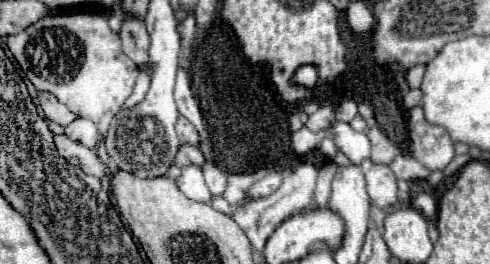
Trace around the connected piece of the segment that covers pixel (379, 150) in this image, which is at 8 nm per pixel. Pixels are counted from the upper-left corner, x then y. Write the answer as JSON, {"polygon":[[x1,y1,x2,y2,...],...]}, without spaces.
{"polygon":[[379,126,369,128,367,136,371,142,371,160,391,164,393,158,399,154,399,148,389,140,389,136]]}

